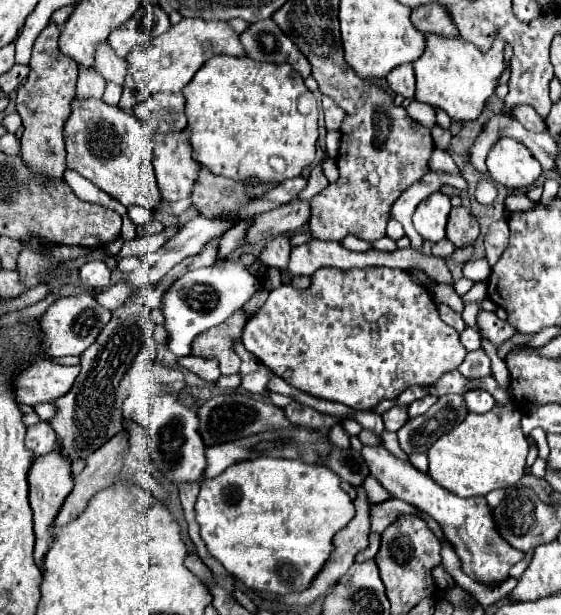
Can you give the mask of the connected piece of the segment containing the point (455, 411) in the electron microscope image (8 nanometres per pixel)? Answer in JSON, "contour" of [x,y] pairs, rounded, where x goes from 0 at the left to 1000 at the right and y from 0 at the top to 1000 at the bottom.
{"contour":[[[790,642],[779,655],[747,678],[729,681],[711,701],[711,724],[715,730],[733,737],[761,737],[761,730],[807,694],[815,694],[832,675],[832,662],[822,642]]]}

